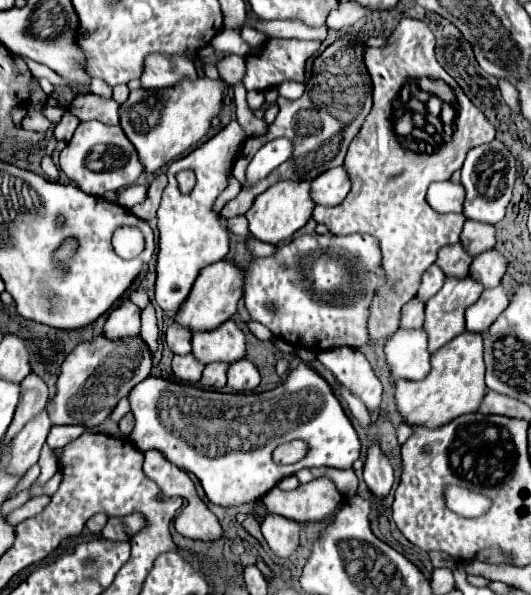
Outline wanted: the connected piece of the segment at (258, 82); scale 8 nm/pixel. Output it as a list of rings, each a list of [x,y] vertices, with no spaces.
[[[269,39],[259,53],[251,53],[245,57],[247,73],[243,77],[243,85],[247,91],[265,91],[281,85],[283,81],[303,83],[305,61],[321,47],[319,41],[299,41],[299,39]]]

